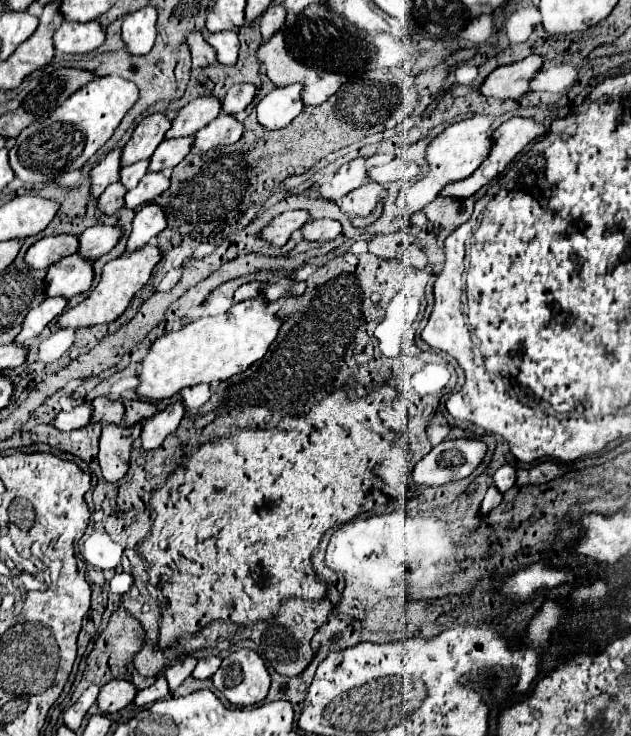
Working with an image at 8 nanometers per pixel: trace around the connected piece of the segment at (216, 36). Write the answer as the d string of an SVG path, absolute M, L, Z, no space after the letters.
M220 31L220 33L208 33L206 41L216 49L216 59L222 65L234 65L238 59L238 35L236 31Z

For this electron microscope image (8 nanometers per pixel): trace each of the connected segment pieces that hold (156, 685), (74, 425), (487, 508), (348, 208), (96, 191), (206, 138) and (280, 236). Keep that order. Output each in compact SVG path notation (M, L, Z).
M158 675L156 681L154 681L150 687L146 687L146 689L142 689L142 691L136 693L134 705L142 707L142 705L154 703L154 701L158 701L158 699L164 699L164 697L168 697L168 695L170 695L170 691L168 691L168 687L166 687L166 679L164 679L162 675Z
M84 403L84 405L76 405L72 411L60 411L52 425L58 429L58 431L74 431L74 429L80 429L88 423L90 419L90 405Z
M492 485L488 491L486 491L486 497L484 497L484 501L482 501L482 513L490 513L494 507L498 507L500 505L500 501L502 501L502 493Z
M366 183L354 191L350 191L342 201L340 201L340 209L344 213L352 213L352 215L360 215L366 217L372 213L372 209L376 207L376 199L382 193L382 185L378 183Z
M112 149L90 173L92 177L92 197L100 197L110 183L120 179L120 155L122 149Z
M220 113L204 129L196 133L194 145L200 147L200 151L208 151L218 145L230 145L242 137L242 131L244 131L244 125L234 115Z
M286 211L286 213L274 217L274 219L258 233L258 237L260 237L262 241L272 243L274 247L282 247L282 245L286 245L288 237L308 221L308 217L310 217L308 211Z

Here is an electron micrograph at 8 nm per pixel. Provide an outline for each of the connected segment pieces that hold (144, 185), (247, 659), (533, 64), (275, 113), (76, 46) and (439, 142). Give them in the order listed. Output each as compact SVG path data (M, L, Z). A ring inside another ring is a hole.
M158 171L158 173L146 173L144 179L126 193L126 207L136 209L140 205L152 203L154 197L158 197L160 193L164 193L170 187L170 179Z
M240 649L222 659L212 683L232 705L254 705L268 695L270 675L252 649Z
M530 55L512 65L502 65L494 69L480 85L480 93L484 97L496 99L518 99L526 95L528 83L534 77L534 73L540 71L542 61L544 59L538 55Z
M294 83L288 87L276 87L258 103L256 111L258 121L266 129L282 129L302 111L302 107L302 83Z
M98 21L62 23L54 33L54 49L70 55L84 55L104 43L104 29Z
M472 115L470 119L458 121L444 129L438 137L434 137L426 149L426 161L428 161L428 179L434 179L440 187L448 181L460 181L466 179L470 173L478 169L482 159L486 159L490 149L490 125L492 119L488 115Z

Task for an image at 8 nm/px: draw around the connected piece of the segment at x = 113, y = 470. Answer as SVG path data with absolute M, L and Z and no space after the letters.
M102 427L100 445L98 445L98 463L102 475L108 483L116 483L128 471L130 447L140 433L140 427Z

